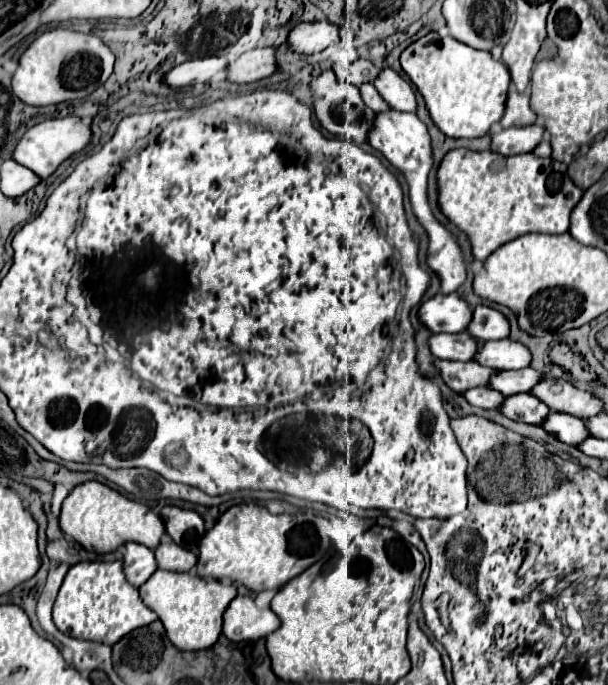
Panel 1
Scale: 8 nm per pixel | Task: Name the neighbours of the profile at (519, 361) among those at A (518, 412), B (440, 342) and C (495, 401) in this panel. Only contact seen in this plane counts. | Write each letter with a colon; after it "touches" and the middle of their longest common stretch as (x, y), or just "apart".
A: apart
B: touches (477, 352)
C: apart

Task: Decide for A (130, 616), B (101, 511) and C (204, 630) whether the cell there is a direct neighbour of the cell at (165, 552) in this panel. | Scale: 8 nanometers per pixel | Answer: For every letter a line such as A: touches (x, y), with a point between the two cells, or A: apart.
A: apart
B: touches (160, 541)
C: touches (165, 569)

